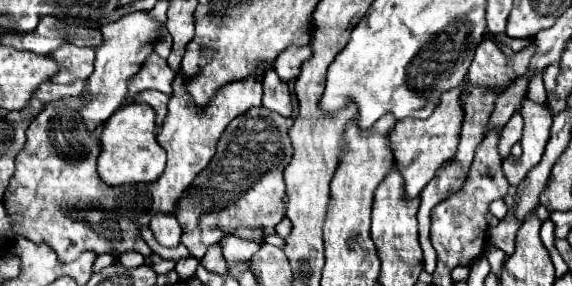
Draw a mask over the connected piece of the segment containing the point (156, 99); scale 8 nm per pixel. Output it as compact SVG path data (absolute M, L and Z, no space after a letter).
M143 91L143 93L139 93L139 95L135 97L135 101L151 105L151 107L155 109L155 113L157 113L157 121L155 121L155 123L157 123L157 127L161 127L161 125L163 125L165 117L167 117L167 103L169 103L169 95L161 93L161 91Z

